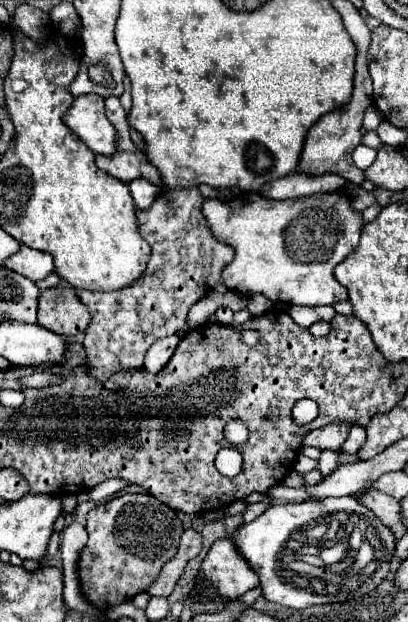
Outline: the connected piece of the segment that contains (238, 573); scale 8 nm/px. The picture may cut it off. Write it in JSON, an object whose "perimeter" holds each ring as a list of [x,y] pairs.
{"perimeter":[[[219,538],[201,562],[201,576],[215,584],[219,594],[229,600],[237,600],[247,590],[259,586],[257,572],[235,548],[231,538]]]}

